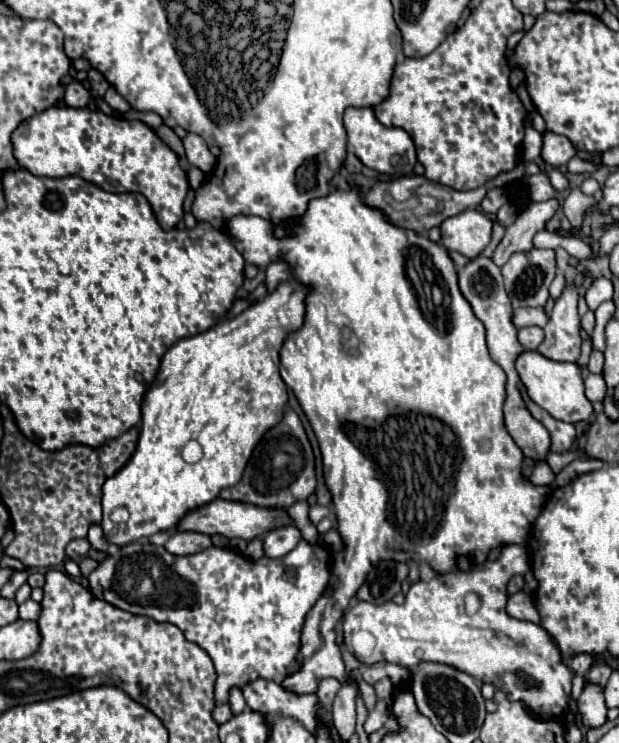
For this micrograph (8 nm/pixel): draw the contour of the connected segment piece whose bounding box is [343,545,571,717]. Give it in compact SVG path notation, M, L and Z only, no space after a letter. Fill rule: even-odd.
M507 545L501 551L501 557L497 561L487 561L471 571L455 571L445 575L435 575L429 581L413 581L405 603L383 603L373 605L367 601L357 601L343 619L343 633L345 633L345 645L355 653L353 649L353 635L357 631L365 631L375 639L375 651L369 655L357 655L365 665L373 665L377 661L389 661L401 667L415 667L421 661L433 661L433 663L445 663L451 665L479 681L493 683L497 689L503 689L513 701L521 699L533 713L543 717L557 717L561 715L569 705L571 695L571 671L563 663L561 651L553 637L535 623L517 621L507 615L505 603L507 603L507 581L517 573L527 573L531 569L531 551L525 545ZM467 593L475 593L481 599L481 607L475 615L465 613L465 597Z

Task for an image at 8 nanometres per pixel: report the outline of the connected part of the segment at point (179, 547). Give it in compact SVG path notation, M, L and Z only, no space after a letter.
M175 531L171 533L169 541L165 543L165 549L173 555L191 555L207 549L211 545L211 537L205 533L195 531Z

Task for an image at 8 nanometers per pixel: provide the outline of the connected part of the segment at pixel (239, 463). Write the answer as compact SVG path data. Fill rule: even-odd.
M287 279L279 287L245 309L233 319L225 319L215 327L177 341L161 359L155 385L147 389L141 405L141 431L137 449L131 459L103 483L103 537L109 545L123 547L141 537L151 537L155 533L173 531L179 521L193 509L199 509L219 497L221 489L233 487L239 483L243 469L253 453L253 447L259 443L263 433L277 425L283 417L283 407L287 403L287 387L279 375L279 349L289 331L295 331L303 325L305 315L305 293L301 283ZM187 441L199 441L203 447L203 459L197 463L185 463L181 449ZM113 509L125 509L129 513L127 521L111 521Z

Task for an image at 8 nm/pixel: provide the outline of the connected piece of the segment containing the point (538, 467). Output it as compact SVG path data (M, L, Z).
M525 457L523 463L529 465L529 467L533 467L533 473L531 473L531 479L529 479L533 485L547 486L553 483L555 473L551 471L551 467L549 467L545 461L535 461L535 459Z

